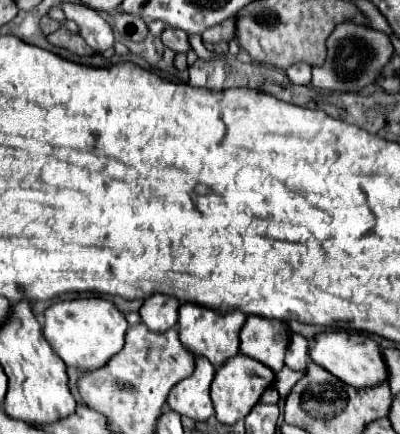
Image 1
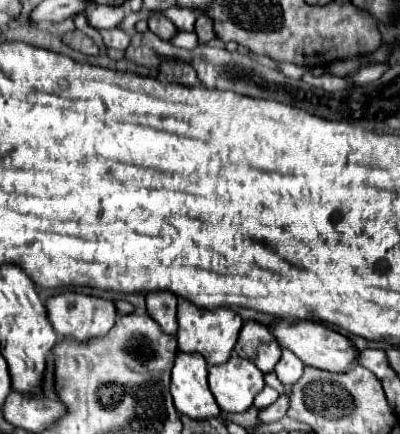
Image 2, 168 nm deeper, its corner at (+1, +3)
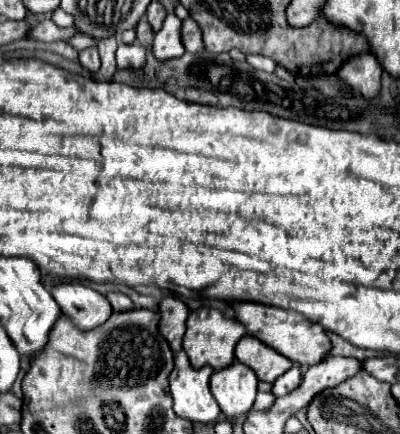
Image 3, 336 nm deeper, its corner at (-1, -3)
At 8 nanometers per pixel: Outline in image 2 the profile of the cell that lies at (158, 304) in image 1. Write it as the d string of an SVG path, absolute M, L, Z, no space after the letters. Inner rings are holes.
M152 290L146 294L146 304L148 304L148 314L160 324L160 328L166 334L176 336L176 330L178 330L178 322L176 322L178 298L176 298L176 294L170 294L168 290Z

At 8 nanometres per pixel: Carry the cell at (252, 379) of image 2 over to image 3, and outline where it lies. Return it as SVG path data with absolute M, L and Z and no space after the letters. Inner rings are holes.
M234 362L232 366L212 374L210 390L220 410L228 418L236 418L252 410L252 404L258 392L258 378L252 372L252 368L240 362Z

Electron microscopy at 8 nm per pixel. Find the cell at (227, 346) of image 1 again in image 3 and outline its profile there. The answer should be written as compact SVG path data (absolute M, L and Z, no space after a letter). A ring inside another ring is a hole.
M198 308L198 310L192 310L188 316L182 346L194 368L212 366L214 370L220 370L234 362L234 346L244 334L246 334L246 328L238 320L226 318L220 310L214 310L214 308Z

